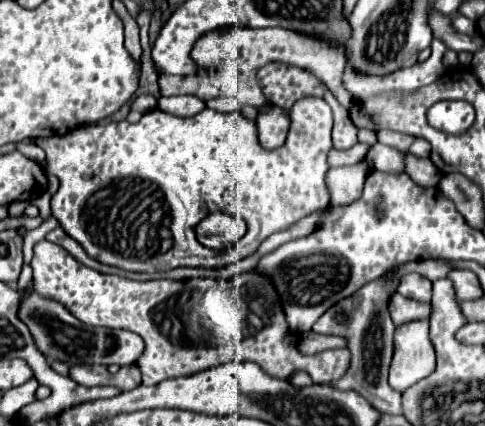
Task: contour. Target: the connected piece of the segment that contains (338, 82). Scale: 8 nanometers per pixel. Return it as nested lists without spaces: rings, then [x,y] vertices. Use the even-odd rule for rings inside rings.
[[[229,28],[224,31],[211,31],[194,44],[192,58],[202,68],[208,68],[210,74],[206,74],[206,78],[204,78],[204,74],[198,78],[196,76],[194,78],[190,78],[190,76],[178,78],[178,76],[164,74],[158,80],[162,96],[194,94],[202,100],[210,100],[210,98],[216,98],[216,92],[220,92],[220,94],[224,92],[228,96],[238,98],[242,104],[248,98],[250,106],[254,106],[256,110],[264,110],[272,104],[268,102],[268,98],[264,98],[264,92],[260,90],[260,84],[256,80],[256,74],[262,66],[266,66],[270,62],[282,62],[282,64],[292,64],[292,66],[312,72],[316,78],[320,78],[322,84],[328,86],[328,90],[336,96],[336,100],[346,110],[352,110],[352,106],[354,106],[352,94],[342,88],[342,72],[344,72],[344,62],[346,62],[342,50],[338,50],[336,46],[328,46],[328,42],[318,42],[316,38],[310,38],[310,36],[302,38],[292,30],[284,30],[284,28],[262,28],[262,30]]]

